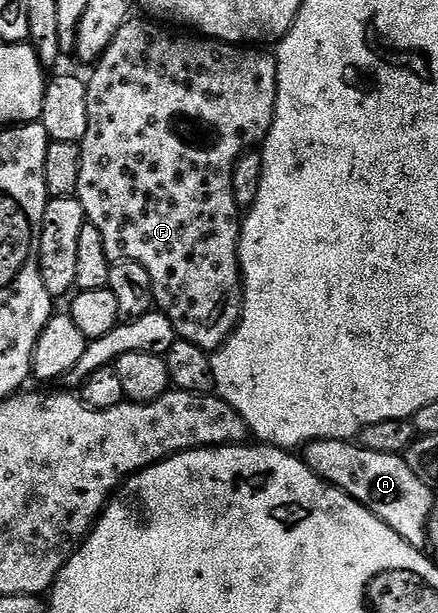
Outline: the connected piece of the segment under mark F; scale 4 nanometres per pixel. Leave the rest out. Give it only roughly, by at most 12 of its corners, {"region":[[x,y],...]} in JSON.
{"region":[[131,19],[86,81],[76,194],[179,339],[242,314],[232,175],[258,47]]}

